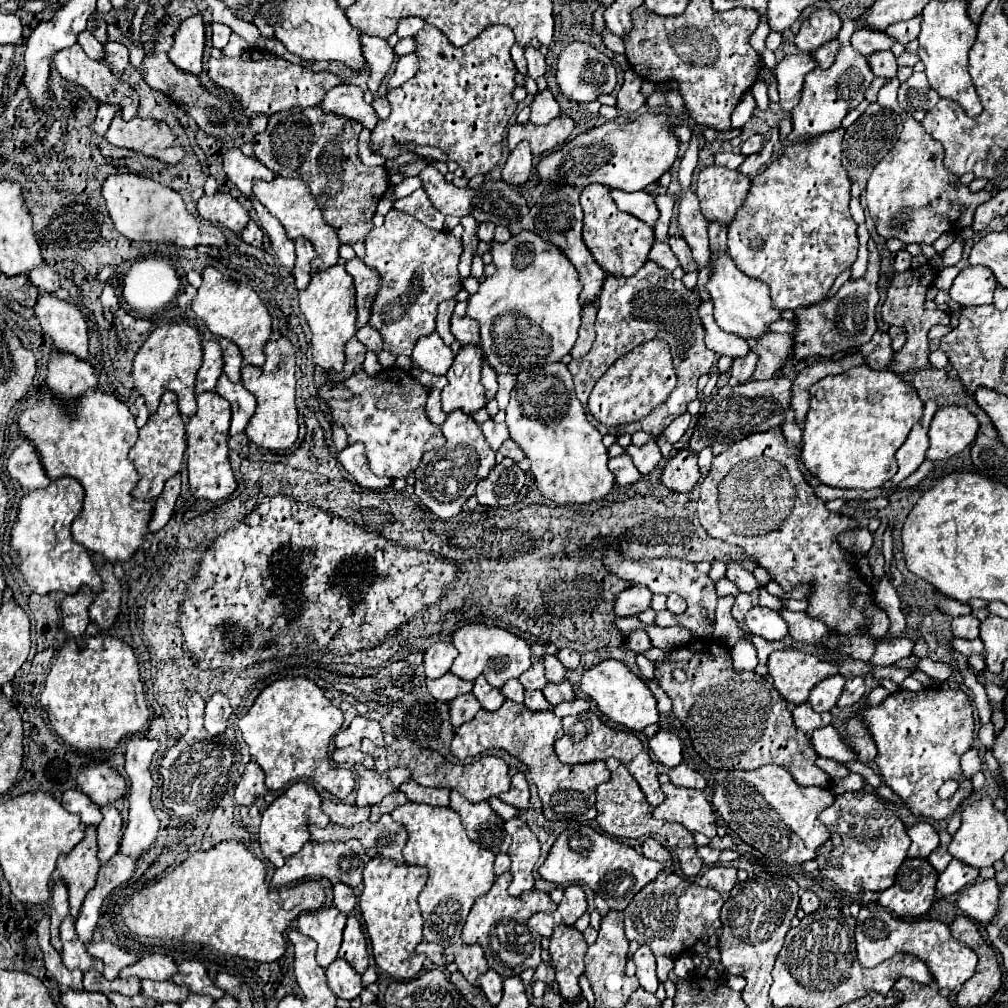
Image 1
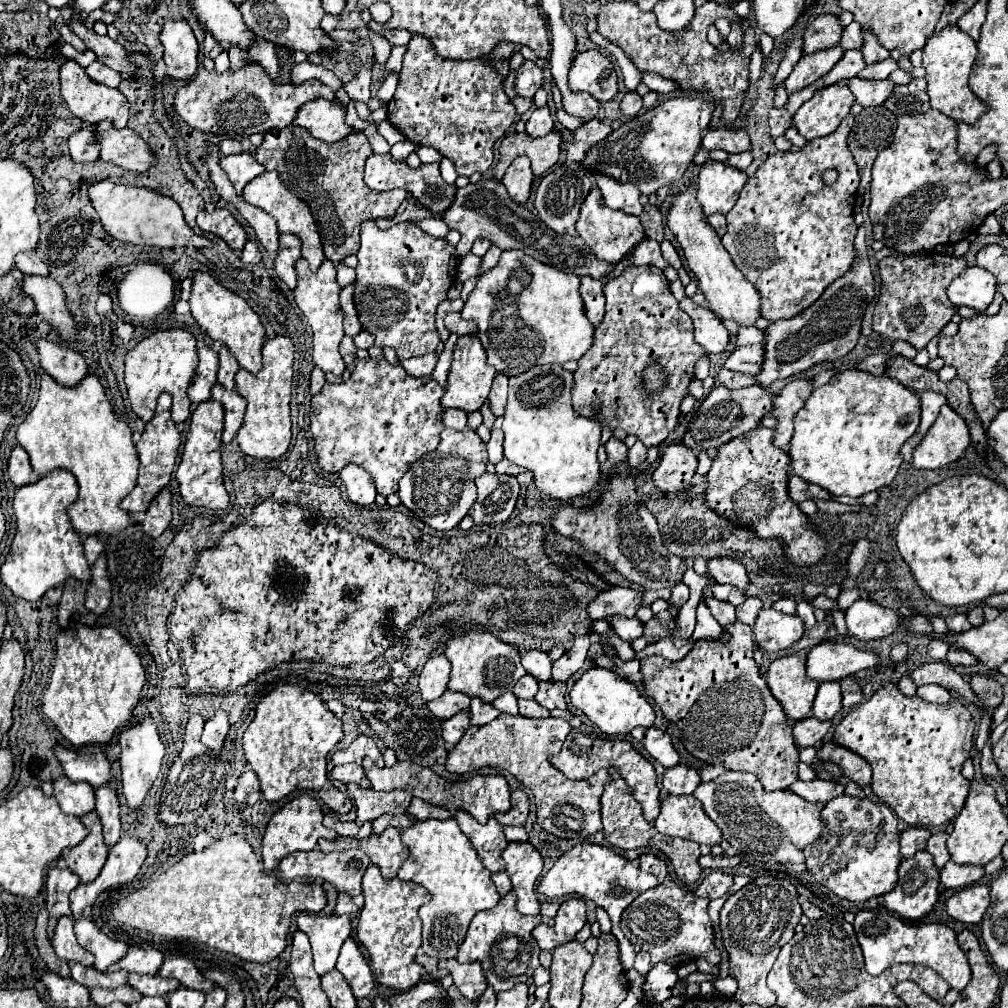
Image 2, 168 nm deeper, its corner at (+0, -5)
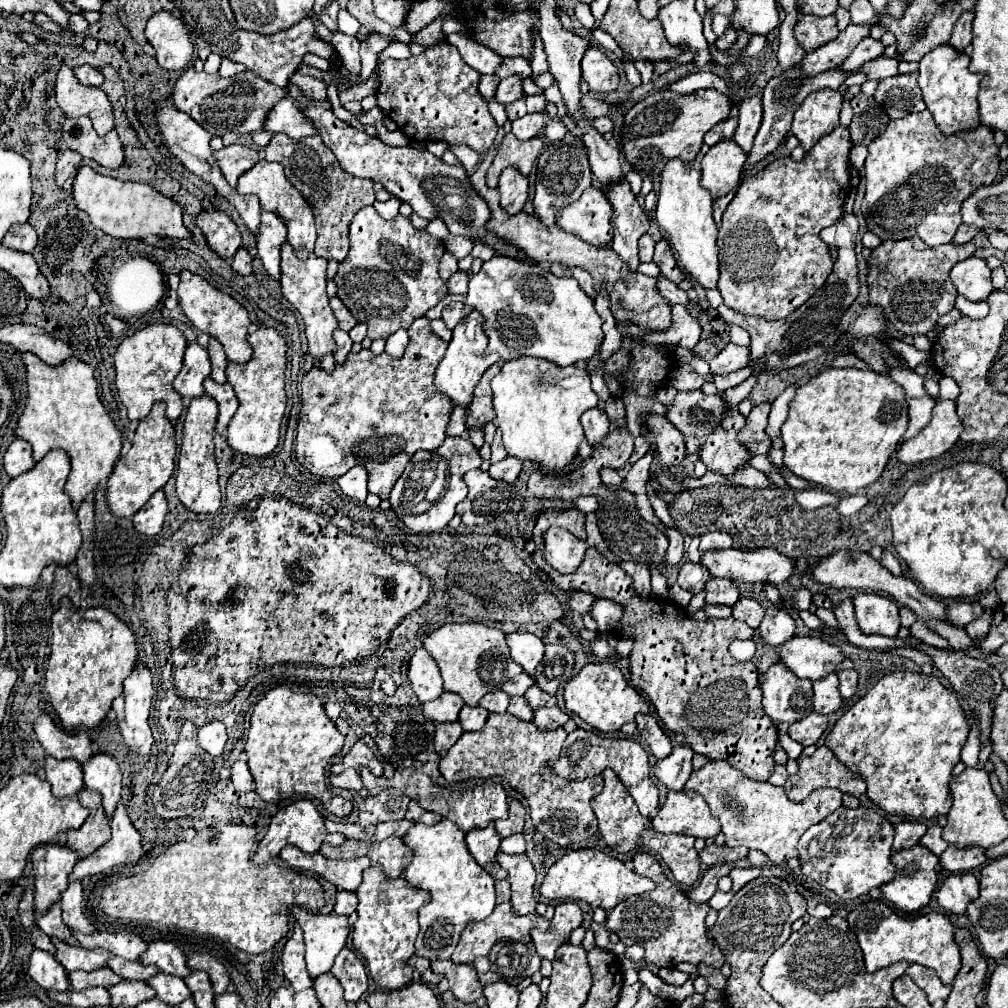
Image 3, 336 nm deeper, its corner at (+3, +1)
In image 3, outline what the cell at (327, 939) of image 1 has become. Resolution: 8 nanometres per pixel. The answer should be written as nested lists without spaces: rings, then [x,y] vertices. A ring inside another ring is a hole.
[[[294,906],[292,914],[304,932],[306,970],[310,978],[330,972],[334,958],[344,948],[350,934],[348,916],[314,914],[300,906]]]

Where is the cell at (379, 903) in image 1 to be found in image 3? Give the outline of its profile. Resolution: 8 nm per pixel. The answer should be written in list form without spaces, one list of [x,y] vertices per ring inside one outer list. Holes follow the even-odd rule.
[[[380,864],[370,866],[364,872],[364,882],[358,886],[356,890],[358,896],[358,920],[354,924],[354,932],[352,932],[352,946],[356,952],[362,954],[362,958],[366,960],[366,968],[368,974],[372,976],[372,980],[384,988],[384,990],[400,990],[404,986],[408,986],[412,982],[412,974],[414,968],[410,964],[406,964],[412,956],[414,956],[414,940],[418,934],[418,908],[430,902],[430,896],[426,890],[418,890],[414,886],[410,886],[404,878],[388,878],[382,874]]]

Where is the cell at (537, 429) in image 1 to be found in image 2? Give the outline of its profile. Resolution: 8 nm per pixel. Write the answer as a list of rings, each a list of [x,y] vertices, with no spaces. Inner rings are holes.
[[[559,364],[533,366],[519,376],[511,376],[503,416],[507,460],[531,470],[537,490],[561,502],[589,494],[601,478],[597,460],[601,428],[573,410],[571,384],[571,372],[563,370]]]

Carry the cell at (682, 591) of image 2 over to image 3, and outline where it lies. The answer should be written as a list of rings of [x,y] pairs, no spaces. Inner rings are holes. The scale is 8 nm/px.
[[[686,562],[686,564],[680,568],[678,584],[680,584],[684,590],[688,590],[688,592],[698,594],[698,592],[704,590],[708,578],[710,578],[710,576],[708,576],[708,570],[704,570],[704,566]]]

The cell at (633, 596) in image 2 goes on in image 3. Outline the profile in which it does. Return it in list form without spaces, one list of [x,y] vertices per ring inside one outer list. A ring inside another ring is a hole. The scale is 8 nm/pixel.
[[[576,592],[576,594],[568,594],[568,606],[570,606],[570,610],[574,610],[574,612],[578,612],[578,614],[586,614],[586,612],[590,612],[590,606],[592,606],[592,602],[594,602],[596,598],[592,596],[592,594],[586,594],[586,592]]]

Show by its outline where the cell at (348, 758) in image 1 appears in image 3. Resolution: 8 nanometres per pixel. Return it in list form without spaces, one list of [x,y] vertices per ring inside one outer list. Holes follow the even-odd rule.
[[[348,770],[348,772],[342,772],[338,776],[332,774],[330,784],[334,788],[344,788],[344,790],[354,790],[354,792],[358,792],[362,788],[362,780],[360,780],[358,770]]]

